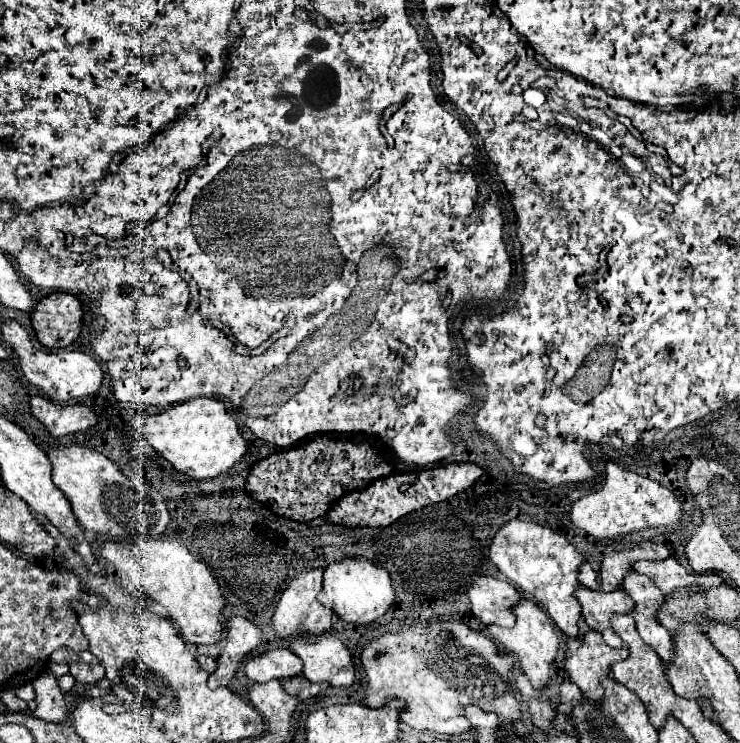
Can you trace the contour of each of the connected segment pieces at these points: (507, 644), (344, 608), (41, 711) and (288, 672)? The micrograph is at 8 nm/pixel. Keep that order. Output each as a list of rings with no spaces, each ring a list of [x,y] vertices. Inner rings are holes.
[[[525,599],[517,605],[515,609],[517,615],[517,623],[513,629],[503,629],[497,625],[489,625],[489,635],[495,639],[495,643],[509,655],[513,655],[523,671],[523,675],[527,675],[527,679],[531,681],[533,689],[541,691],[547,689],[553,683],[553,667],[555,667],[555,659],[557,659],[557,651],[559,651],[559,635],[555,631],[555,625],[551,625],[551,619],[547,617],[547,613],[543,609],[539,609],[533,601]]]
[[[363,557],[343,559],[325,569],[323,591],[319,593],[319,601],[349,625],[369,625],[381,615],[385,615],[393,605],[393,587],[389,573]]]
[[[43,671],[33,681],[33,687],[35,687],[35,695],[37,695],[35,697],[37,707],[35,707],[35,711],[23,711],[23,715],[43,719],[47,723],[59,723],[59,721],[69,719],[69,713],[67,713],[67,707],[63,701],[63,693],[57,685],[57,679],[49,671]]]
[[[283,647],[257,653],[245,665],[245,673],[251,683],[267,683],[271,679],[291,679],[301,675],[301,669],[303,665],[299,657]]]

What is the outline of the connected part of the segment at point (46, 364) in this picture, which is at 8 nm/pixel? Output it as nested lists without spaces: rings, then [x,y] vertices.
[[[9,321],[1,327],[1,341],[17,353],[25,379],[31,385],[35,385],[37,389],[41,389],[45,393],[45,397],[49,397],[49,401],[53,401],[53,403],[55,401],[57,403],[69,403],[73,399],[87,397],[101,387],[103,371],[101,371],[101,367],[95,359],[91,359],[89,355],[85,355],[81,351],[43,351],[43,349],[35,349],[29,331],[25,327],[21,327],[17,321]]]

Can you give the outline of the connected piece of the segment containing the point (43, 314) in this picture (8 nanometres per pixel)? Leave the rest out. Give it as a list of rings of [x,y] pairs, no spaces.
[[[51,293],[33,307],[31,327],[47,349],[69,347],[81,331],[81,303],[69,293]]]

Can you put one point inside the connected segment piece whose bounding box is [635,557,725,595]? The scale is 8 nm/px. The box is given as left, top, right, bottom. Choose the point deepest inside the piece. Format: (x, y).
(670, 576)

